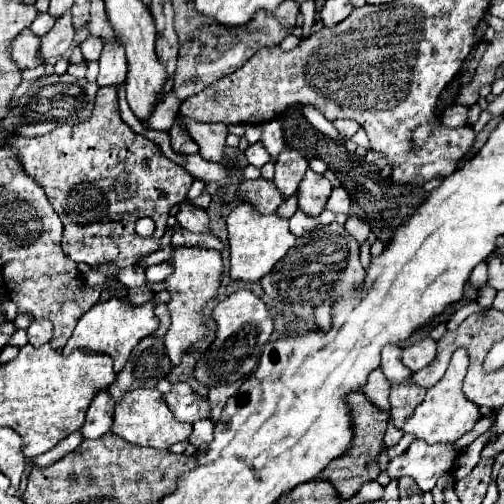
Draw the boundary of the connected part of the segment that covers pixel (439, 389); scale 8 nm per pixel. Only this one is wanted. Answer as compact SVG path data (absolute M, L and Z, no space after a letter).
M460 348L450 358L446 374L432 388L428 388L424 402L418 404L412 416L404 422L402 426L404 434L412 434L420 440L426 440L428 444L438 444L438 442L456 442L462 434L472 430L472 426L480 418L480 412L476 404L464 398L464 392L462 392L462 380L466 376L466 368L468 368L468 354L464 348Z

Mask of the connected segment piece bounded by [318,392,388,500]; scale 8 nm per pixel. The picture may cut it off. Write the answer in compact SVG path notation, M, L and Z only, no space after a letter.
M362 392L348 394L346 404L348 404L350 416L352 416L352 432L354 432L352 446L348 448L348 452L344 456L332 460L332 464L328 464L328 468L324 468L324 472L318 476L320 480L328 480L336 488L340 500L352 498L362 484L378 478L380 470L376 464L376 456L382 450L382 436L384 436L386 424L388 424L388 414L378 410L376 406L372 406L366 400L366 396L362 396Z

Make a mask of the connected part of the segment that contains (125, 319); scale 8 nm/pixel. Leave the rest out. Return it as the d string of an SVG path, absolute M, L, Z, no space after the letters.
M166 290L154 294L152 300L148 300L142 306L130 306L128 302L124 302L122 298L110 298L106 302L98 302L94 304L88 312L84 312L72 332L72 336L68 338L66 346L64 346L64 354L70 354L76 348L84 348L90 352L98 352L98 354L108 354L114 360L114 372L118 374L132 348L146 336L150 336L156 328L158 328L158 318L154 314L154 308L158 302L167 303L170 300L170 294Z

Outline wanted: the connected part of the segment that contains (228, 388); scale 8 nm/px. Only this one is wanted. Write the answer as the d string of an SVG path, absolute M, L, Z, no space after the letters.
M242 380L240 382L234 382L234 384L222 384L222 386L214 386L212 390L210 390L210 394L208 394L208 402L210 402L210 420L214 422L214 420L218 420L220 418L220 412L222 412L222 408L224 408L224 404L226 404L226 400L240 388L240 384L242 384Z

